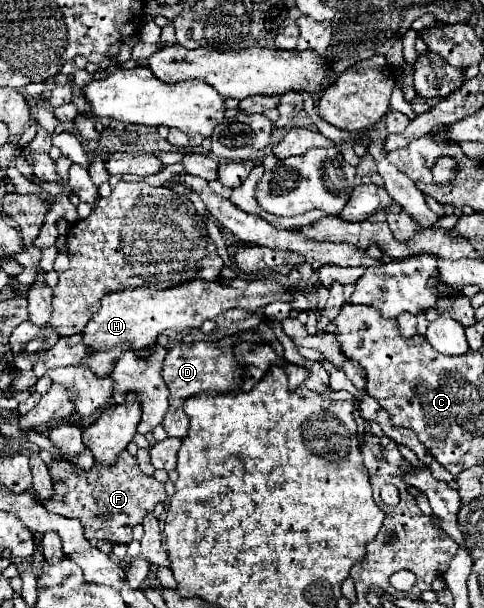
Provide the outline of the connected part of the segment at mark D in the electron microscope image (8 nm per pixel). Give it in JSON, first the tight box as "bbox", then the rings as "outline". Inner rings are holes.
{"bbox":[163,335,243,439],"outline":[[[227,335],[217,343],[193,343],[193,345],[175,345],[173,349],[169,349],[165,361],[163,361],[163,381],[169,387],[169,411],[163,419],[163,427],[167,431],[169,437],[177,437],[183,439],[187,435],[189,429],[189,419],[183,413],[183,401],[191,395],[215,389],[215,391],[235,391],[241,387],[241,377],[243,377],[243,369],[241,365],[235,361],[233,357],[233,343],[235,343],[237,335]]]}

